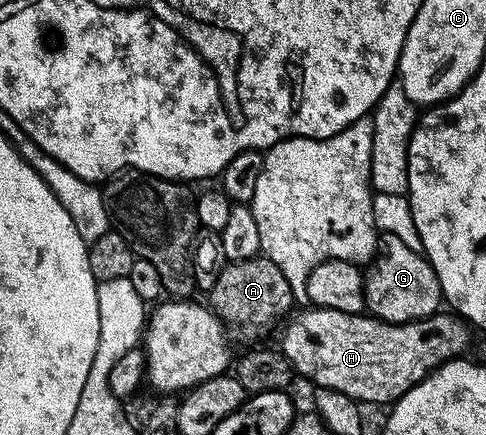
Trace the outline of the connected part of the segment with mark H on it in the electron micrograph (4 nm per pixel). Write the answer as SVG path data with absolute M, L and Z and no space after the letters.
M307 308L299 314L293 313L283 327L284 335L278 342L278 348L292 365L293 371L313 382L313 387L321 390L337 390L350 396L358 404L364 402L385 402L391 404L400 398L414 384L438 369L443 362L461 357L468 346L469 323L455 313L437 312L429 318L419 318L416 322L383 322L367 313L351 314L337 310Z

